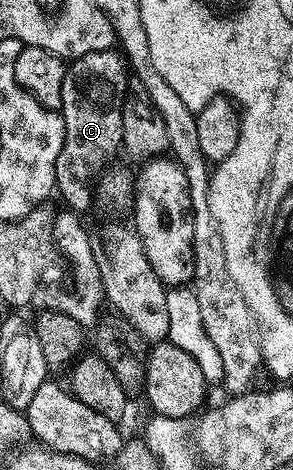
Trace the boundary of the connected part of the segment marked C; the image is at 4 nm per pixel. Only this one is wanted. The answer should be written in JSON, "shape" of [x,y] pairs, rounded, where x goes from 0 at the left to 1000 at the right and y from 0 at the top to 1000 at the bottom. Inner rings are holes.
{"shape":[[[392,102],[290,115],[229,136],[222,174],[208,183],[208,245],[222,260],[222,302],[195,328],[188,409],[215,415],[232,445],[273,455],[317,434],[317,394],[341,366],[382,343],[392,321],[420,313],[420,234],[413,206],[437,194],[433,136]],[[270,179],[283,204],[270,204]],[[410,202],[410,204],[406,204]]]}

